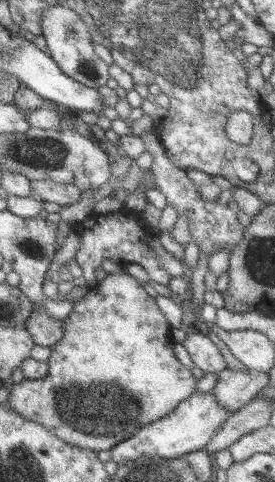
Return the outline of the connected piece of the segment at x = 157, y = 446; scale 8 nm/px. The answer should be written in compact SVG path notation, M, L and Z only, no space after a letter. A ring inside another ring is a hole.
M198 390L189 400L182 402L169 417L162 418L153 425L147 425L125 442L118 444L112 450L112 460L120 466L145 457L161 457L165 460L183 459L186 455L207 449L230 416L230 410L222 406L217 394L214 392L203 394Z

